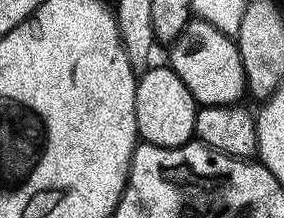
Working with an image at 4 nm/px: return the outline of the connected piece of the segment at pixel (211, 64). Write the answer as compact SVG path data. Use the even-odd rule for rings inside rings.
M199 17L190 20L168 47L171 68L201 106L232 106L247 94L243 61L232 37Z

